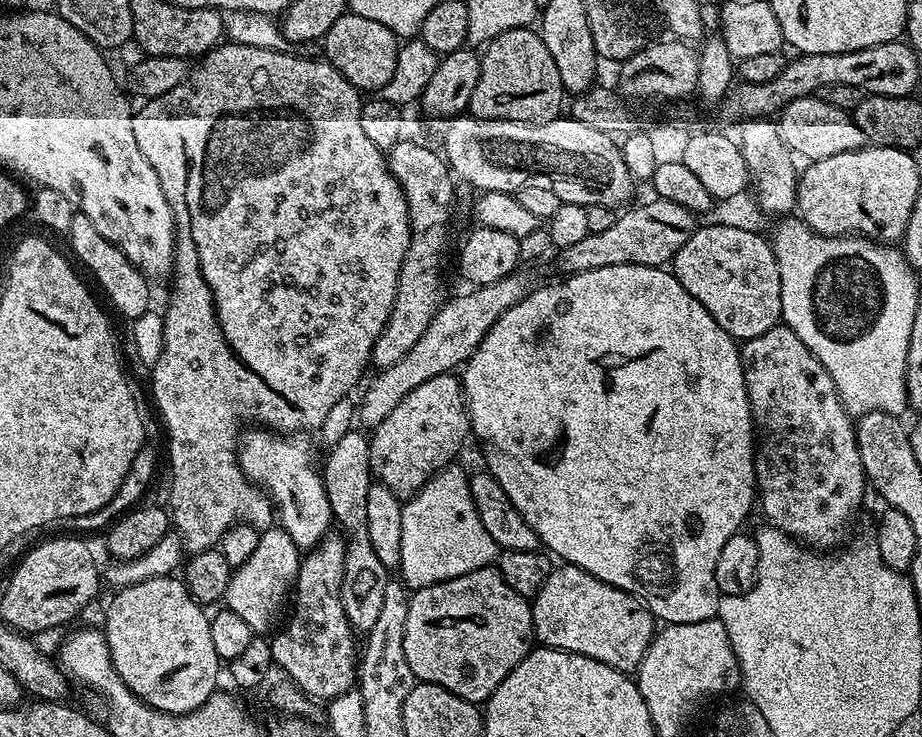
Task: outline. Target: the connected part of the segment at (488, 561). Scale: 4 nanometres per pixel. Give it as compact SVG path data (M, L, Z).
M449 466L446 468L441 468L431 480L427 480L424 483L424 487L416 493L415 496L411 497L402 507L402 554L400 555L400 566L398 569L399 575L402 574L403 583L407 585L409 589L415 590L418 588L425 588L431 584L437 584L443 580L449 580L455 576L461 576L462 574L470 574L474 570L479 568L489 567L497 559L498 549L494 538L490 538L490 534L486 534L486 526L482 526L482 518L478 514L478 510L474 506L472 501L472 494L470 492L470 486L468 481L470 479L469 473L463 472L462 469L456 468L457 466Z

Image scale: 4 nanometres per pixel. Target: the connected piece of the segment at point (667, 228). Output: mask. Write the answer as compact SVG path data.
M652 198L649 204L631 208L624 210L629 212L621 211L617 215L614 226L589 232L586 238L582 238L582 242L564 248L559 253L561 273L602 270L602 266L627 264L659 268L673 260L698 227L697 217L690 210L686 210L686 206L678 206L678 202Z

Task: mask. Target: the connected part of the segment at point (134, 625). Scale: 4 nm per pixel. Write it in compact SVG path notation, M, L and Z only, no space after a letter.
M175 575L150 578L130 588L119 589L108 604L108 617L102 631L112 654L112 661L130 691L160 712L189 712L206 702L217 691L216 679L222 676L222 661L214 654L210 639L210 616L188 593L183 579Z

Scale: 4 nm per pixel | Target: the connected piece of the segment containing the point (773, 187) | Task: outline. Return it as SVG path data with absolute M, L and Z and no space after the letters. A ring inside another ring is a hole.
M769 119L746 120L740 125L738 143L746 160L748 173L754 181L756 199L763 213L789 215L796 207L797 182L799 180L795 155L786 147L779 127Z

